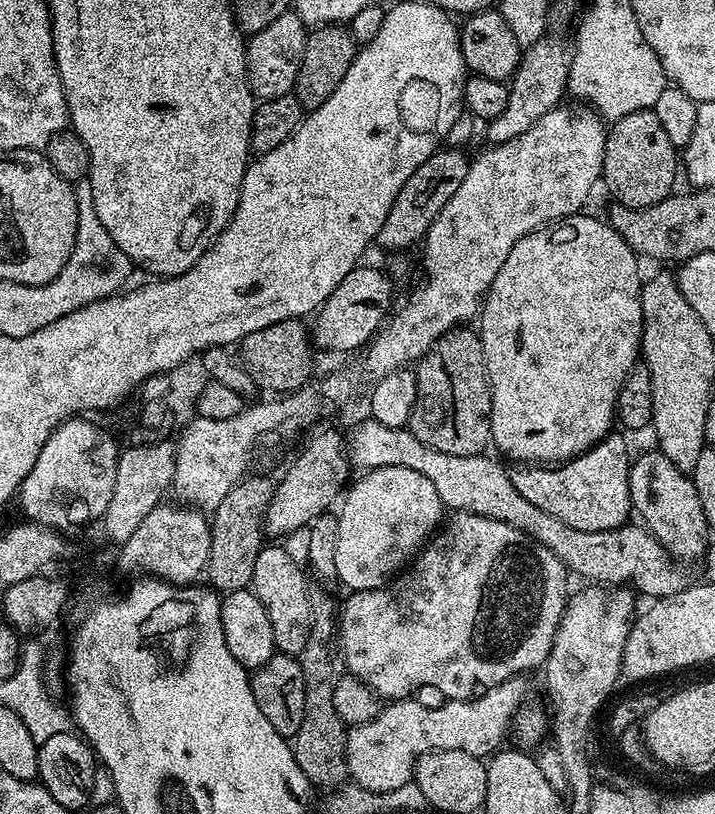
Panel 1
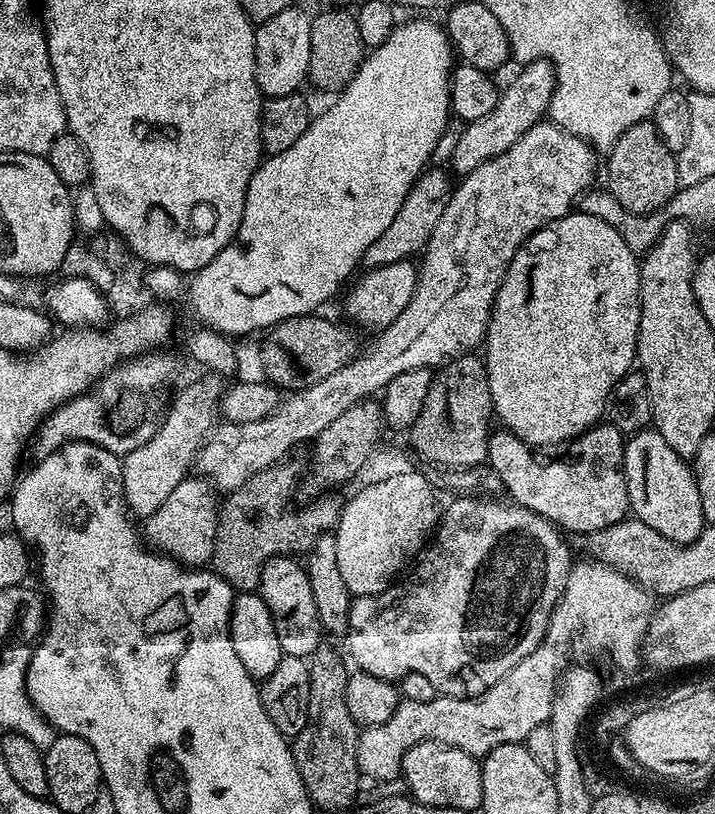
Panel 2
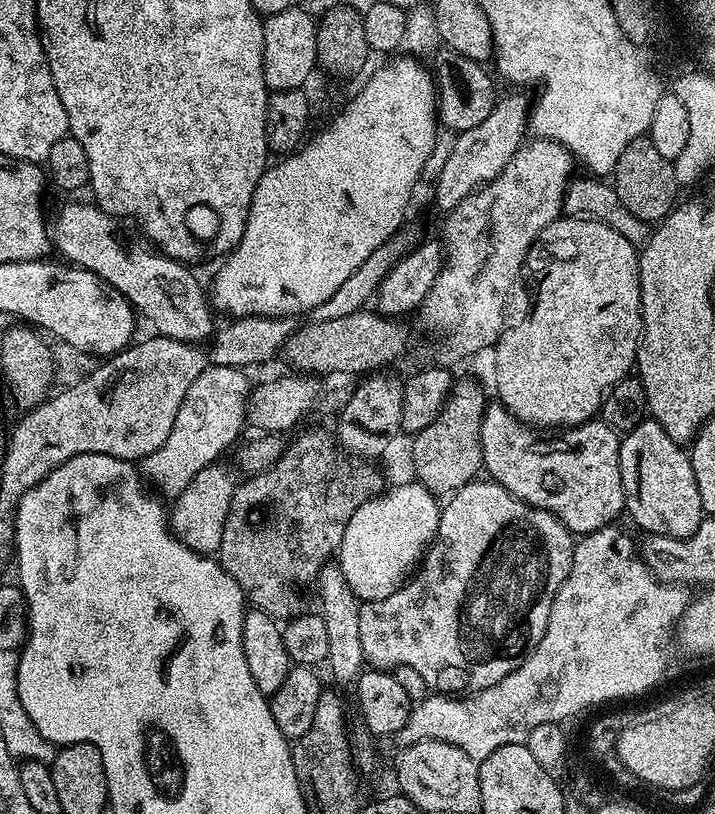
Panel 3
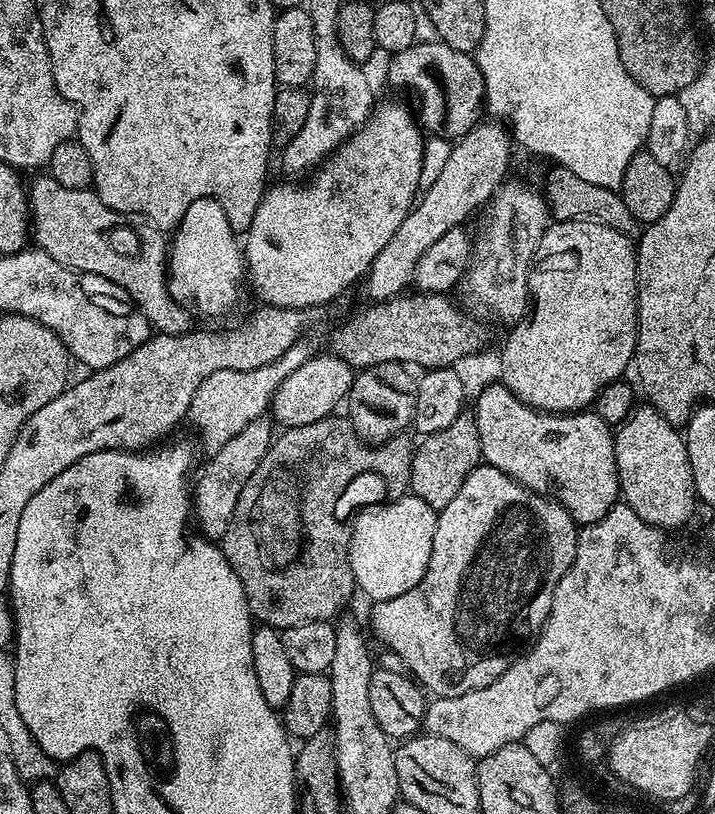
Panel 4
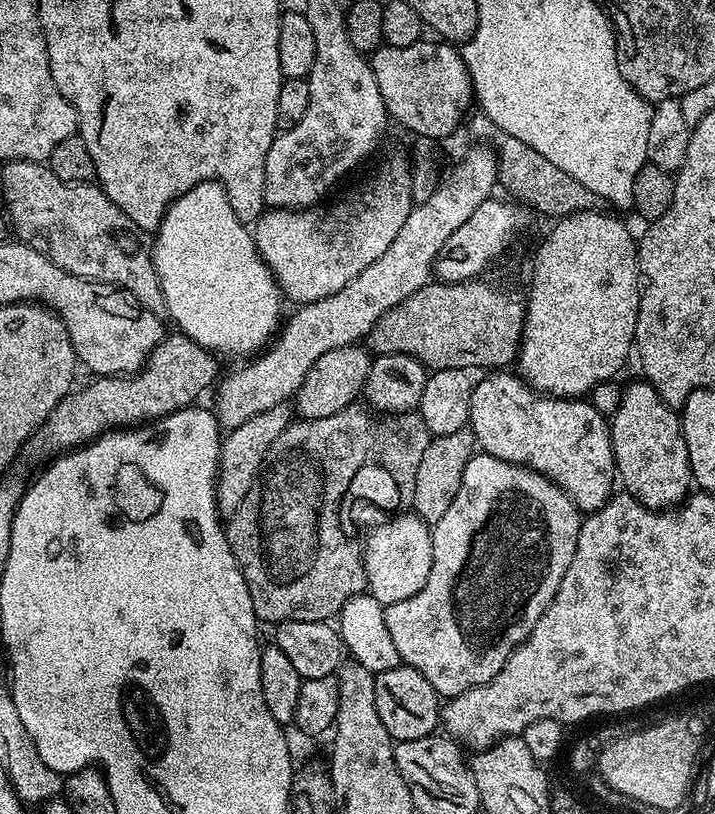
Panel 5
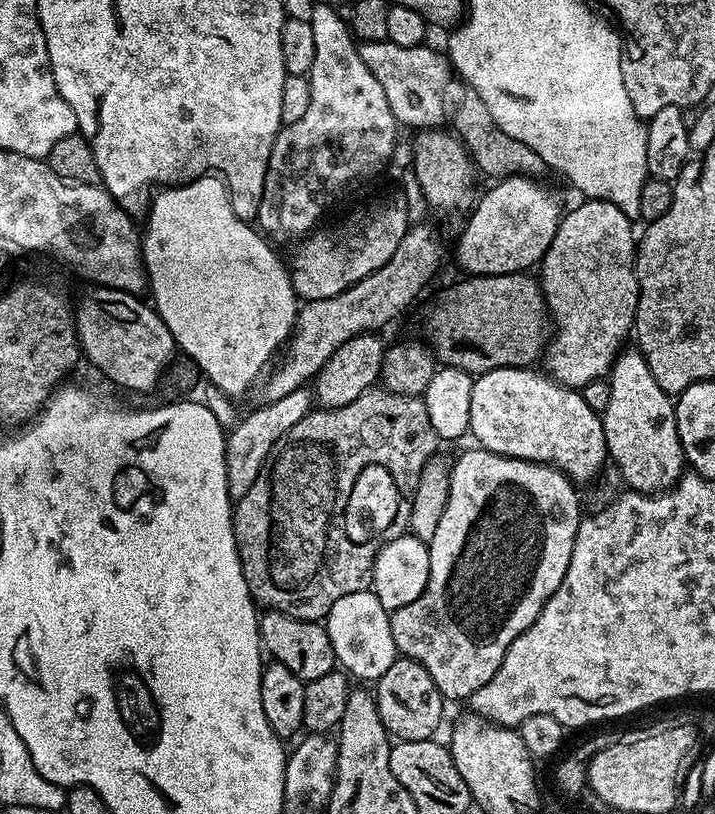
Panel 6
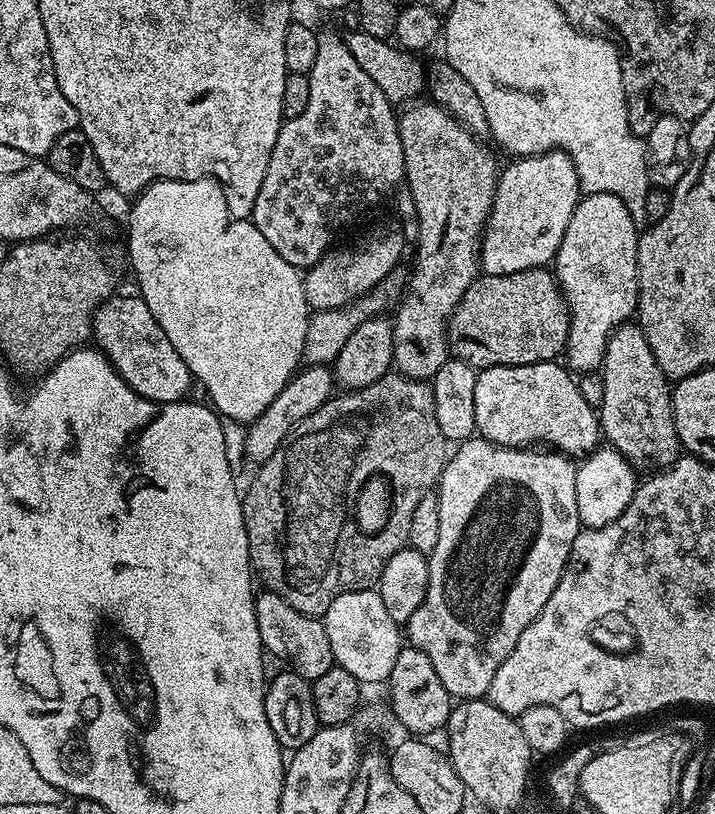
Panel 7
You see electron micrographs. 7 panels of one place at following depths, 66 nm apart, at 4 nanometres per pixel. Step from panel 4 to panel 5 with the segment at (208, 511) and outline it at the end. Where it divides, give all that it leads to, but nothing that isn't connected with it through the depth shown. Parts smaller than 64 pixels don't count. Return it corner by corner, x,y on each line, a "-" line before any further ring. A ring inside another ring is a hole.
288,404
270,406
270,410
262,410
262,414
254,414
242,426
231,429
223,437
220,446
220,471
216,474
216,506
220,510
221,517
227,518
242,506
242,498
254,486
256,476
264,464
264,459
268,457
270,446
286,430
293,419
294,412

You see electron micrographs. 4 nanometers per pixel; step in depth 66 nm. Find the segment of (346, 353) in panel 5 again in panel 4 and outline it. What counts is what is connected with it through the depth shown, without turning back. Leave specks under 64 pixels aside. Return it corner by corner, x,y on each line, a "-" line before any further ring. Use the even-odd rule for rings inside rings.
313,354
308,357
290,378
282,382
282,386
274,394
270,407
270,416
281,429
310,426
310,422
318,422
322,418
333,415
336,408
345,403
348,391
352,388
354,369
335,354
319,356

